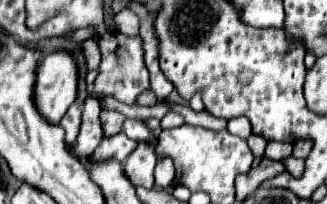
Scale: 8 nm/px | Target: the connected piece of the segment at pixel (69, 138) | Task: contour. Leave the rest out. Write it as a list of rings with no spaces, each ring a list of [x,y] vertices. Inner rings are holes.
[[[74,103],[74,105],[66,111],[66,115],[62,117],[62,121],[60,121],[60,125],[66,129],[66,145],[68,145],[70,149],[74,147],[76,135],[78,135],[78,131],[80,131],[80,115],[82,115],[82,111],[80,111],[80,107]]]

